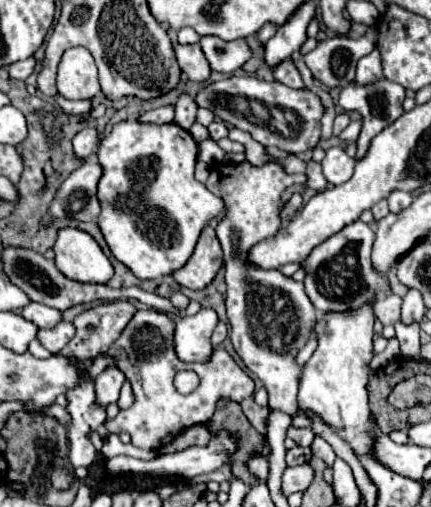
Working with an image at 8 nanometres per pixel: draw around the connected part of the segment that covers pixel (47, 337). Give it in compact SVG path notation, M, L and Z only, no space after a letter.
M61 321L57 323L55 327L51 329L39 329L37 333L37 341L47 349L51 351L53 355L57 353L63 353L65 347L67 347L67 341L75 335L75 327L69 323L69 321Z

